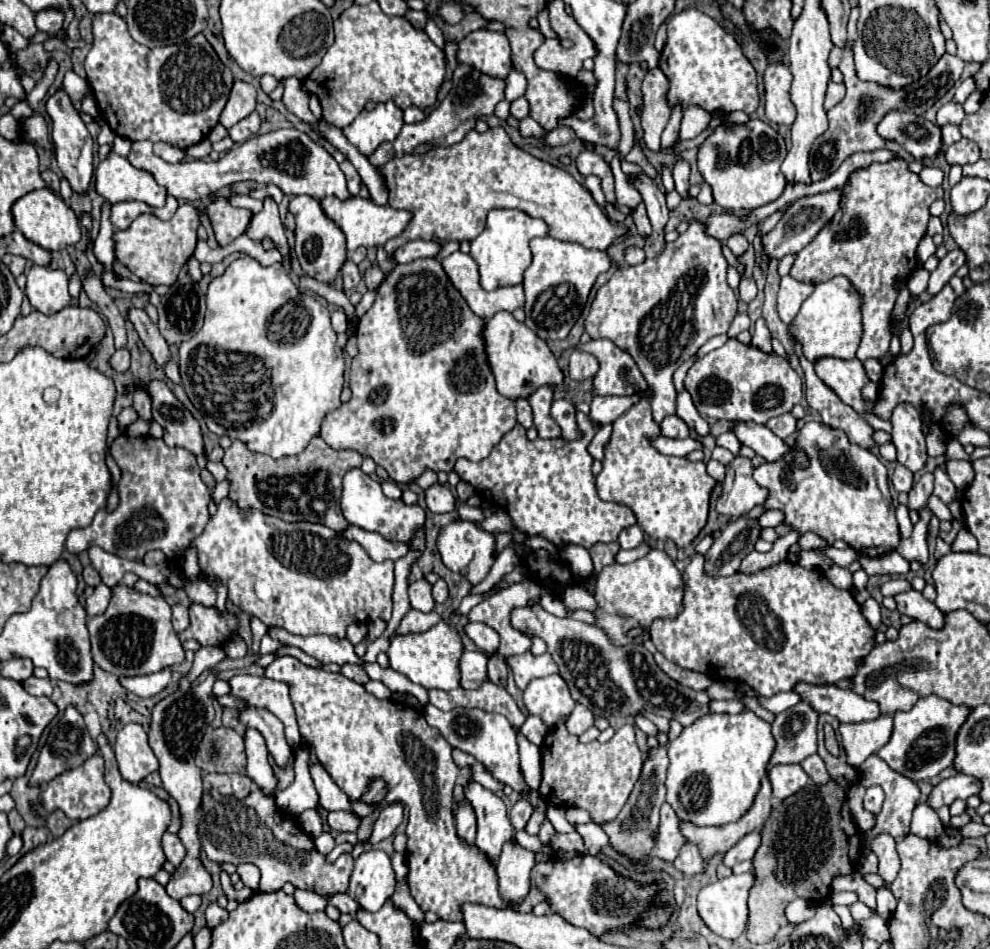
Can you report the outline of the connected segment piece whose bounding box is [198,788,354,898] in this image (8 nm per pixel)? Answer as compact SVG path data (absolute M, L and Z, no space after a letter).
M254 788L244 800L236 800L234 796L222 796L222 794L212 794L202 802L200 808L200 824L198 824L198 836L202 842L204 852L212 862L224 864L230 862L234 866L250 862L260 868L260 892L278 892L286 882L290 882L294 888L300 890L312 890L318 892L324 898L330 898L334 894L344 894L348 892L348 880L354 868L354 858L350 852L344 852L334 864L326 860L324 854L320 854L314 846L314 838L308 836L290 816L282 816L278 806L274 804L272 796L264 796L258 788Z

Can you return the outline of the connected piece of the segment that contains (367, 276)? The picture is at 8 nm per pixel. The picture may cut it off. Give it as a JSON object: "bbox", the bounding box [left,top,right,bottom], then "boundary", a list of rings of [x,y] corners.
{"bbox":[364,266,386,290],"boundary":[[[370,266],[366,272],[364,272],[364,282],[368,286],[368,290],[376,290],[382,282],[384,282],[386,274],[378,268],[378,266]]]}

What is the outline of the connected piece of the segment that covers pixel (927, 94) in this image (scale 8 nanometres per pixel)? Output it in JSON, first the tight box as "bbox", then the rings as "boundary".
{"bbox":[810,8,964,180],"boundary":[[[858,8],[852,10],[850,14],[850,22],[848,22],[848,40],[846,40],[846,46],[844,46],[844,56],[842,56],[842,62],[840,62],[840,72],[844,74],[844,84],[846,84],[846,96],[844,100],[834,106],[830,112],[828,112],[828,130],[816,138],[814,146],[812,146],[812,156],[810,156],[810,172],[812,172],[812,180],[824,180],[828,178],[832,172],[836,172],[836,168],[852,154],[852,152],[866,152],[866,150],[878,150],[878,148],[884,148],[886,146],[886,140],[876,132],[876,126],[880,124],[880,120],[892,112],[892,110],[898,110],[898,112],[910,112],[910,114],[924,114],[928,108],[932,108],[932,104],[936,100],[940,100],[958,80],[960,80],[960,74],[962,74],[962,68],[964,68],[964,62],[958,58],[958,56],[950,56],[950,54],[944,54],[936,66],[930,68],[930,72],[920,78],[918,82],[912,82],[900,90],[892,90],[888,86],[882,86],[882,84],[876,84],[876,82],[862,82],[858,76],[856,76],[856,70],[854,70],[854,58],[852,58],[852,44],[856,42],[858,38],[858,32],[856,32],[856,20],[858,20]]]}

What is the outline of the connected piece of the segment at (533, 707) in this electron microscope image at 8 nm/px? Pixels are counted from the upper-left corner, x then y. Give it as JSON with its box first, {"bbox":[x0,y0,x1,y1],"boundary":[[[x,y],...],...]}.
{"bbox":[524,674,576,726],"boundary":[[[560,674],[532,680],[524,690],[524,704],[530,714],[540,716],[548,726],[556,724],[560,716],[570,714],[576,706]]]}

